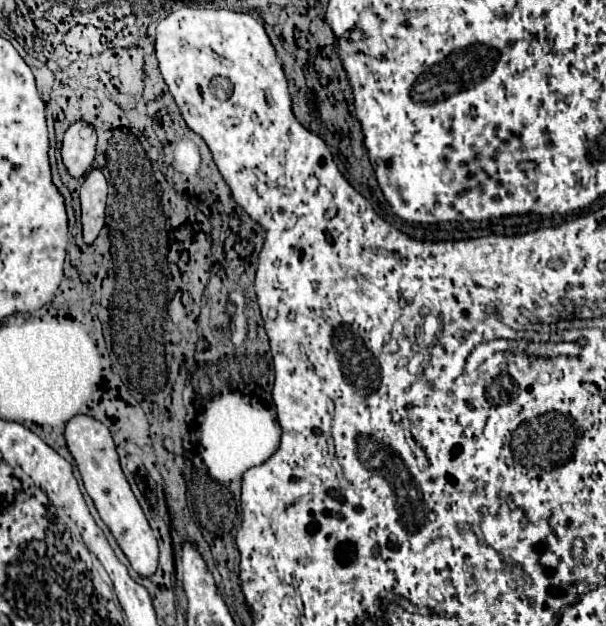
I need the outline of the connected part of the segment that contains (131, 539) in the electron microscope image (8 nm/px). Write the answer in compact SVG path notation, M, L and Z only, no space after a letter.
M74 415L64 429L64 439L70 455L74 457L82 475L86 493L92 497L100 519L106 523L110 533L116 537L120 549L128 557L132 569L140 577L152 577L158 567L158 541L138 505L118 461L118 453L108 427L90 415Z

